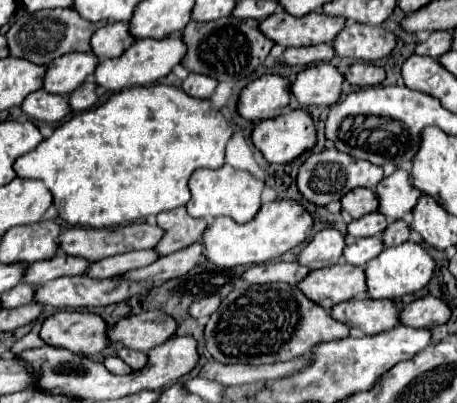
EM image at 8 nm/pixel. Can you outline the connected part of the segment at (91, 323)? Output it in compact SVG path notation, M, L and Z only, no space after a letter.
M58 310L42 324L40 338L56 348L80 354L96 354L106 348L106 322L98 314L78 310Z

